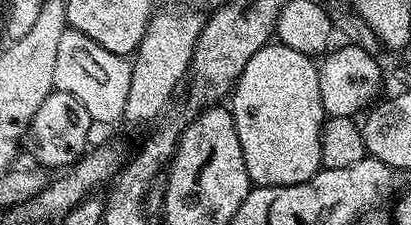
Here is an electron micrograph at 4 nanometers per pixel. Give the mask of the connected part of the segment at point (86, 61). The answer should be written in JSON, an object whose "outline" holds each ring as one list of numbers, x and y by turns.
{"outline":[[68,29,61,33,61,42,57,44,57,65,53,65,54,90,77,97,77,101,85,105,92,124,115,123,123,119,130,80,131,65,124,56,109,53,109,49,97,45,97,41,85,37,80,31]]}

